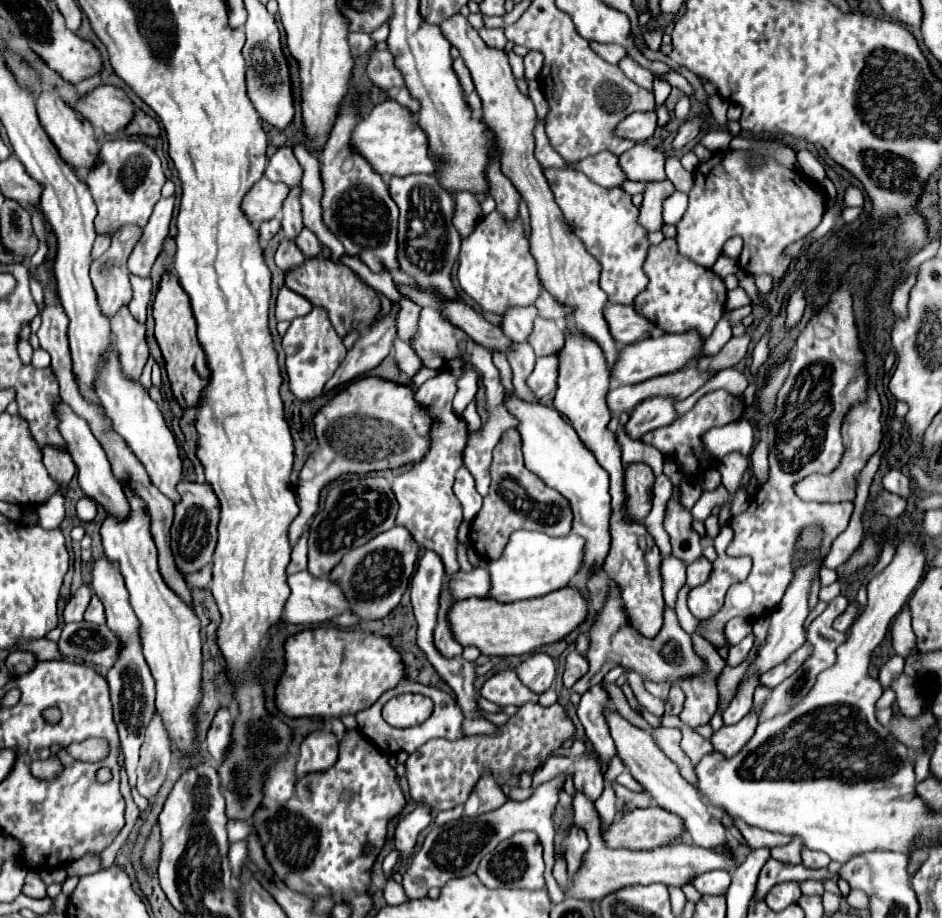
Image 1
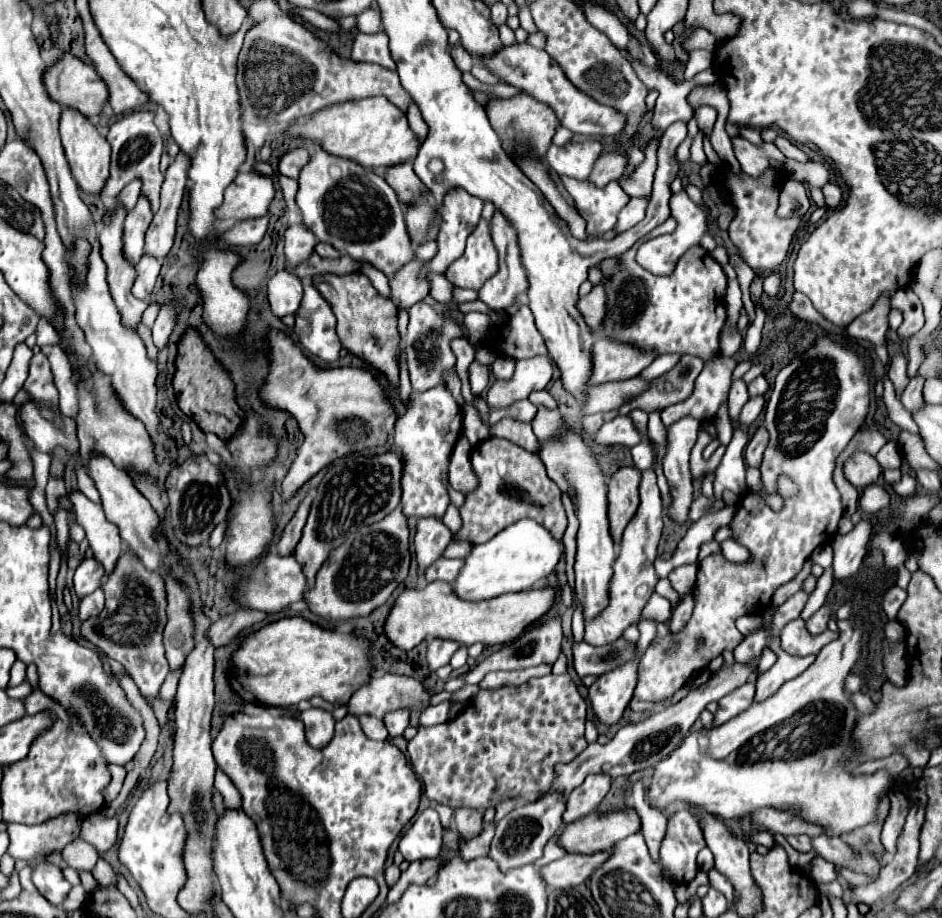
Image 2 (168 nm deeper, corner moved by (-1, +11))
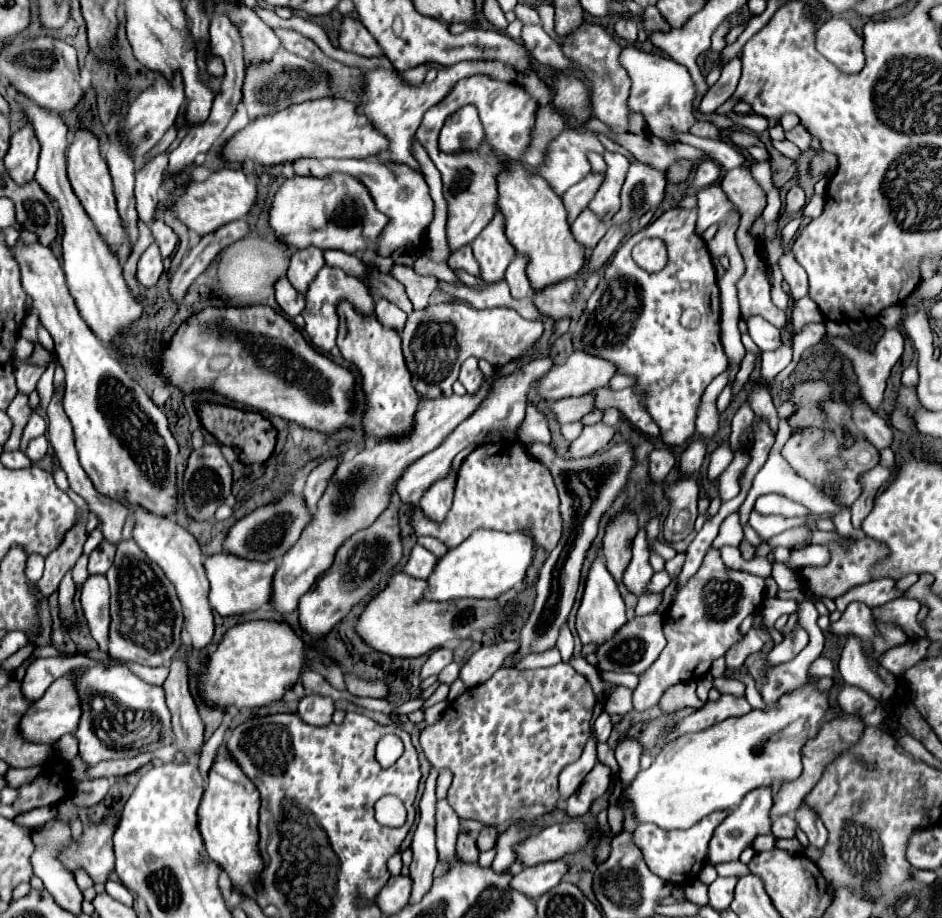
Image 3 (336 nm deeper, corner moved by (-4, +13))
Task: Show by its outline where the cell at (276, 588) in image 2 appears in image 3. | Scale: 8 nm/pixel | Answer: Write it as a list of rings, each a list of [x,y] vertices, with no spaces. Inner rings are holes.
[[[214,554],[204,560],[206,578],[210,582],[208,602],[212,610],[216,610],[220,616],[234,616],[234,614],[246,614],[252,610],[258,610],[260,606],[270,602],[270,582],[272,574],[276,572],[274,562],[248,562],[244,558],[236,558],[232,554]]]

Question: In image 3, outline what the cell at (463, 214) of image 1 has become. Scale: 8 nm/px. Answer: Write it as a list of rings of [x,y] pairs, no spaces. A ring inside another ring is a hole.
[[[484,74],[462,78],[442,102],[426,110],[422,124],[416,132],[416,140],[426,148],[428,156],[442,174],[444,198],[448,202],[446,236],[452,252],[464,244],[470,244],[496,216],[498,174],[504,172],[510,162],[522,162],[524,154],[528,152],[528,146],[532,144],[536,110],[536,100],[522,86],[512,82],[500,82]],[[466,104],[474,104],[478,108],[478,118],[484,126],[484,142],[478,150],[458,150],[452,154],[442,152],[438,148],[438,134],[444,126],[444,120]]]

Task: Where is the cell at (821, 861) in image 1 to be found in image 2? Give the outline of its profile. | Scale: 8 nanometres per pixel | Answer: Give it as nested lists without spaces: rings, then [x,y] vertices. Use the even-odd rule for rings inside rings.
[[[791,836],[787,842],[789,842],[795,850],[799,850],[799,852],[811,852],[811,850],[813,850],[809,836]]]

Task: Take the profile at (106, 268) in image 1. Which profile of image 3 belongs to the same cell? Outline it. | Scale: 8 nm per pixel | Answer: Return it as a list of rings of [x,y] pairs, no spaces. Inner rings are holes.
[[[162,152],[150,158],[142,166],[142,170],[136,172],[134,196],[136,196],[136,210],[142,222],[150,222],[154,218],[156,204],[158,204],[158,188],[162,184],[166,166],[168,166],[168,154]]]

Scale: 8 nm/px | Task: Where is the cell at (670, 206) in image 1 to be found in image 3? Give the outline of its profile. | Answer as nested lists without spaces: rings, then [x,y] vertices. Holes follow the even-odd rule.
[[[704,160],[696,166],[696,178],[689,185],[691,189],[700,190],[714,183],[720,176],[722,169],[713,160]]]

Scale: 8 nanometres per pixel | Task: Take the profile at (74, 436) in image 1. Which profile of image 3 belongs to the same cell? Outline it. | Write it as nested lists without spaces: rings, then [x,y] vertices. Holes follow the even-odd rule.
[[[138,506],[132,508],[136,514],[136,528],[134,528],[134,540],[140,544],[140,548],[152,558],[168,576],[168,580],[176,586],[178,598],[184,608],[186,618],[186,632],[190,634],[194,648],[204,648],[214,636],[214,618],[212,610],[208,606],[208,578],[204,574],[204,558],[200,552],[200,546],[196,538],[178,526],[174,520],[168,518],[156,518],[154,514],[148,514],[146,510],[140,510]]]

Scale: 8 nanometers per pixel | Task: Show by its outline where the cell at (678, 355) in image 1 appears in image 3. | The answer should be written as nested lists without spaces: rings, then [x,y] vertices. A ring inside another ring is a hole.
[[[572,352],[562,366],[558,364],[548,370],[534,382],[534,386],[542,400],[554,402],[588,394],[592,388],[602,388],[614,374],[616,370],[610,362],[592,358],[584,352]]]

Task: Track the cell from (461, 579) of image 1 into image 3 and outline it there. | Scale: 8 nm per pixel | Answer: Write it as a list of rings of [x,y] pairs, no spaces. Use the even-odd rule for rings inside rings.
[[[416,544],[404,566],[404,572],[412,578],[428,578],[428,574],[432,572],[432,562],[436,562],[436,556],[432,552],[424,550],[424,546]]]

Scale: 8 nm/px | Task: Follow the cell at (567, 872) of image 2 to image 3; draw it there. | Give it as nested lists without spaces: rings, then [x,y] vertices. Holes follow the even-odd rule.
[[[564,860],[536,864],[530,868],[522,868],[520,874],[512,876],[510,886],[512,886],[512,890],[518,890],[520,894],[524,894],[532,900],[538,900],[552,886],[556,886],[566,872],[568,872],[568,866]]]

